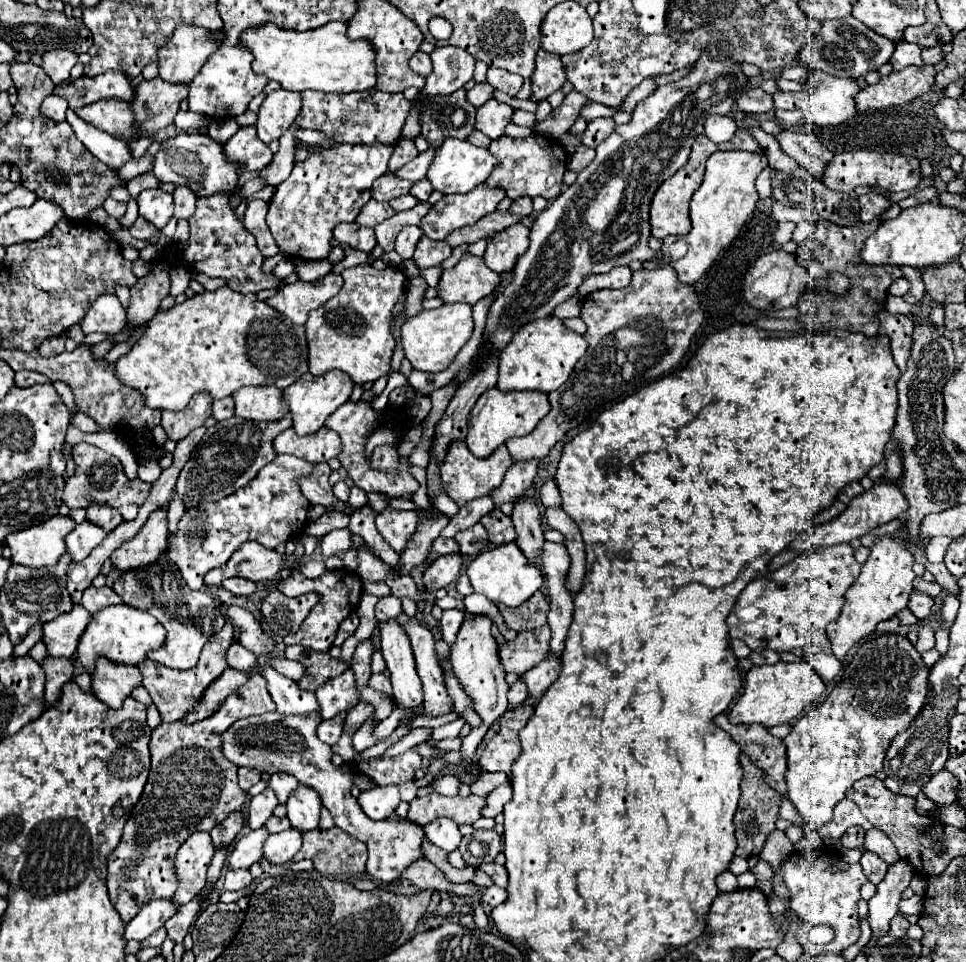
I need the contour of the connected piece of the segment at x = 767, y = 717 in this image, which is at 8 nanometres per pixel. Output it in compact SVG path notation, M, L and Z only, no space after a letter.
M777 662L771 666L753 666L745 676L743 694L737 698L729 712L729 722L733 724L763 724L767 728L785 724L801 716L817 698L825 692L825 682L817 670L807 662Z

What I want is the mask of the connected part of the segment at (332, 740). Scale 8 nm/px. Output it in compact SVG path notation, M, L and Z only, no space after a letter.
M349 710L337 714L337 716L331 718L331 720L321 720L321 724L317 726L317 736L319 736L321 742L325 742L325 744L329 744L329 746L337 744L337 740L339 740L341 734L343 734L343 724L345 724L347 712L349 712Z

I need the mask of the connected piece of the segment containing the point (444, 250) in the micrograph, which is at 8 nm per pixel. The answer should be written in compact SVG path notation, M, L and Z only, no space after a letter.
M423 236L413 254L413 262L417 268L429 268L429 266L441 266L451 256L451 246L445 240L431 240Z

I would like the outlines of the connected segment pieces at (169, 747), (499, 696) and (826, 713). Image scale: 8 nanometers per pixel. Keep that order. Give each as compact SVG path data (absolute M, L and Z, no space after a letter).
M253 673L245 686L223 702L217 714L195 724L185 724L181 720L163 722L151 732L149 780L125 824L117 852L107 858L109 898L123 922L133 920L141 906L151 900L171 900L179 886L175 872L175 854L179 846L195 830L211 832L211 828L217 826L217 816L227 816L247 800L247 792L237 784L237 766L229 764L221 754L221 732L237 718L275 710L265 684L263 676Z
M473 614L473 618L465 618L465 622L459 628L455 644L451 644L451 662L453 662L453 670L459 678L459 682L463 684L463 688L467 690L467 694L475 702L475 712L483 718L483 726L473 728L463 738L463 746L461 746L465 762L475 762L473 760L475 750L477 750L481 738L485 736L489 724L493 720L501 718L501 714L509 708L509 704L507 704L509 684L505 682L505 670L501 668L499 648L497 648L493 634L491 634L491 618L487 614Z
M881 634L875 638L875 642L865 640L857 644L853 660L843 668L843 674L839 682L835 684L833 692L827 696L827 700L811 708L809 714L805 714L795 726L793 732L785 738L787 744L787 798L795 804L799 814L815 824L823 826L833 816L833 808L837 802L841 802L851 786L877 770L883 768L883 758L889 742L899 734L901 730L907 730L911 720L919 714L921 706L925 704L927 692L929 692L929 666L923 662L921 654L915 650L915 646L901 634Z

